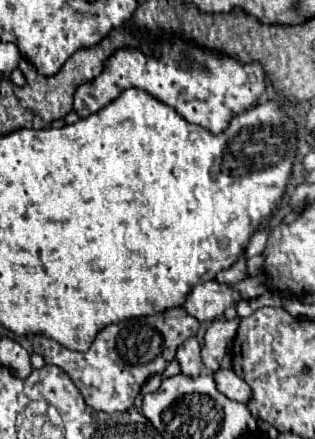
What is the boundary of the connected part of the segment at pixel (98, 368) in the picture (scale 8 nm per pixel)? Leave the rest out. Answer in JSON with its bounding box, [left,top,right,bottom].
[33,307,199,413]

